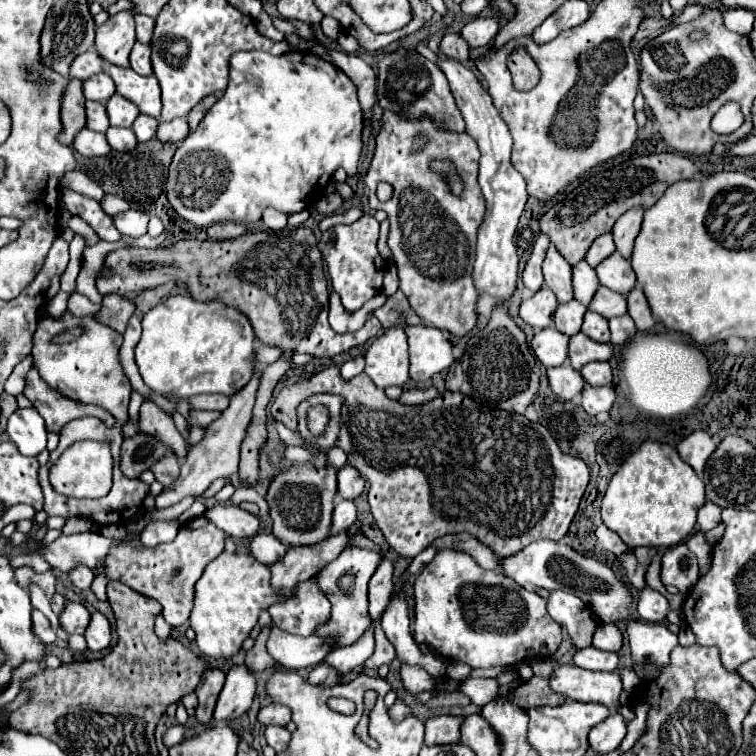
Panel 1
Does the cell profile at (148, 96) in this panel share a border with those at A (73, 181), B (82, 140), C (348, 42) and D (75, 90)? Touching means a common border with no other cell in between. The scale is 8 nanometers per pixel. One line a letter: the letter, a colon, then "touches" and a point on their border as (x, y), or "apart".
A: apart
B: apart
C: apart
D: apart

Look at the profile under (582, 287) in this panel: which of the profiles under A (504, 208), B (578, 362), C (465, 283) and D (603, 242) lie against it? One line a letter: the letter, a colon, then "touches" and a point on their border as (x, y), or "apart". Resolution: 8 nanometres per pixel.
A: apart
B: apart
C: apart
D: touches (589, 264)

